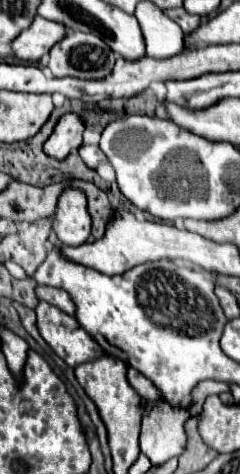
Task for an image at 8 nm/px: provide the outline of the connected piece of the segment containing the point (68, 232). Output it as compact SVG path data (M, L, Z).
M65 188L57 202L53 230L67 246L79 246L91 236L91 216L87 212L87 196L77 188Z

